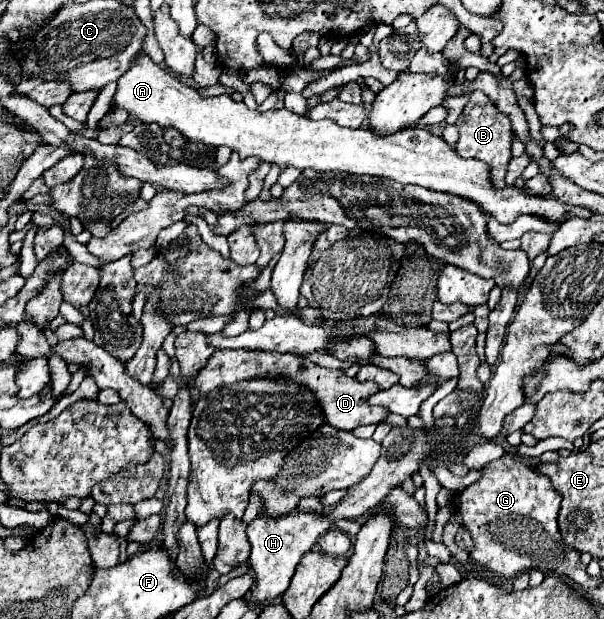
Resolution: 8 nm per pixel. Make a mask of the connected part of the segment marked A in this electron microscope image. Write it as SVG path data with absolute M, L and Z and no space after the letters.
M140 53L128 73L118 79L114 107L126 109L132 117L144 123L158 123L160 127L174 127L186 139L204 145L226 145L240 157L260 157L280 167L298 167L314 171L342 171L350 175L372 175L392 179L400 185L420 185L430 191L450 193L464 197L482 207L498 223L512 223L520 215L536 215L550 223L564 223L570 217L588 217L582 207L570 207L554 197L536 197L516 185L494 189L490 167L480 159L462 159L446 145L442 137L430 135L426 129L414 127L386 137L374 135L368 129L350 129L334 123L332 119L312 121L310 117L294 115L288 109L258 113L244 103L236 103L230 95L202 97L194 87L172 77L158 67L148 55Z

